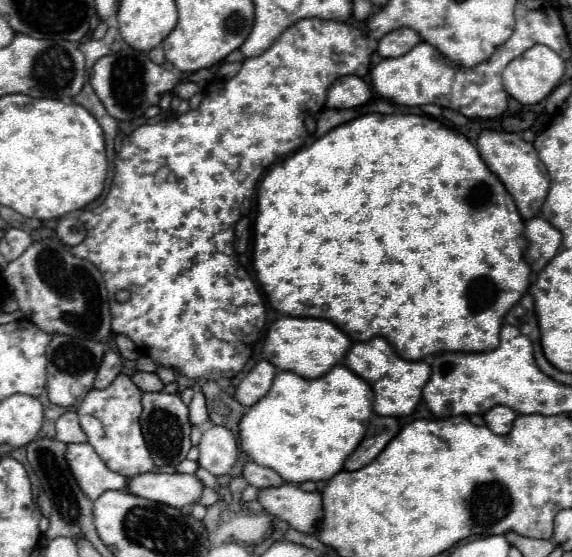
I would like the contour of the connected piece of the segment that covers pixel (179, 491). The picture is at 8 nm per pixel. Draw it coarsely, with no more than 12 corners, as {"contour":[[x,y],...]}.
{"contour":[[140,473],[128,491],[170,507],[200,499],[204,483],[188,473]]}

